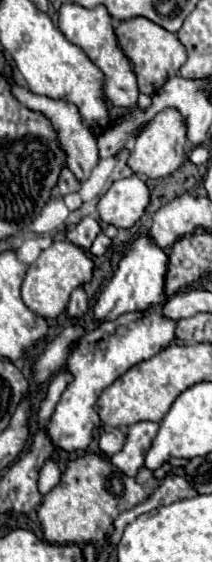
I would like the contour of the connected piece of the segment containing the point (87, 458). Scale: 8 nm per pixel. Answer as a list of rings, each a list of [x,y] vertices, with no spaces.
[[[86,453],[84,457],[68,463],[60,483],[44,495],[38,507],[38,519],[44,529],[44,537],[50,543],[102,543],[112,527],[112,521],[126,509],[146,501],[158,487],[158,479],[146,467],[136,477],[126,477],[120,469],[104,457]]]

